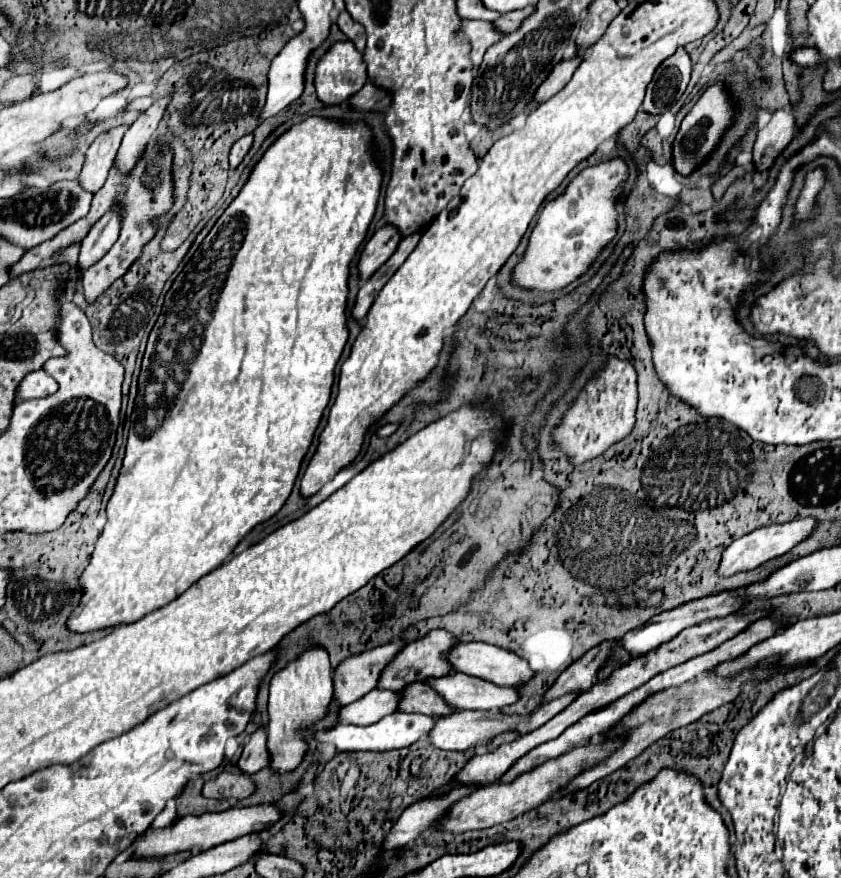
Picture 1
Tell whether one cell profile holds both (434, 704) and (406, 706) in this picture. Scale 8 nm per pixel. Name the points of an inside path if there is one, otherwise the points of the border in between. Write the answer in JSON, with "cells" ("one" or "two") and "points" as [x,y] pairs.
{"cells":"one","points":[[419,698]]}

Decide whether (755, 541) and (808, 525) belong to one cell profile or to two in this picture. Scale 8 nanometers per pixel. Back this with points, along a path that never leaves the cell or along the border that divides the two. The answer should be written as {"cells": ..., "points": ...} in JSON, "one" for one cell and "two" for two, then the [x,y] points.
{"cells":"one","points":[[763,541]]}

